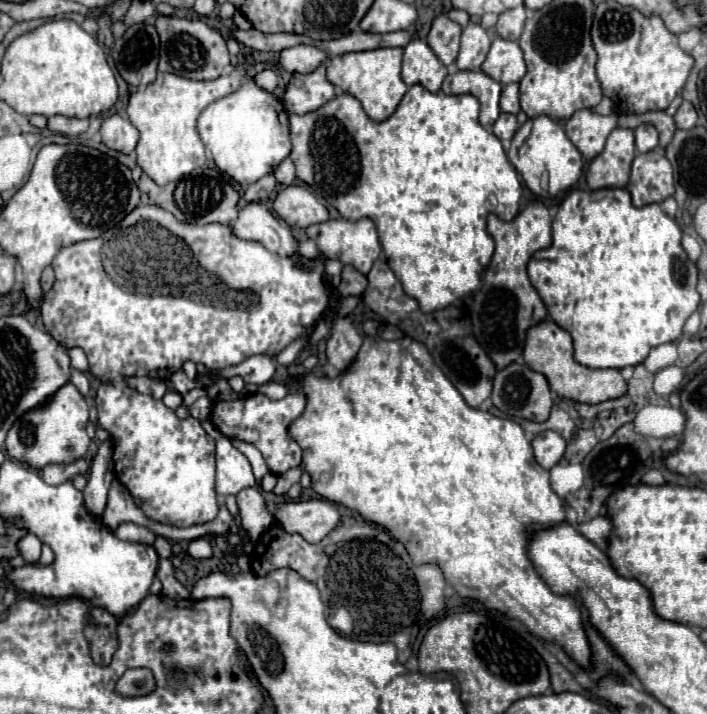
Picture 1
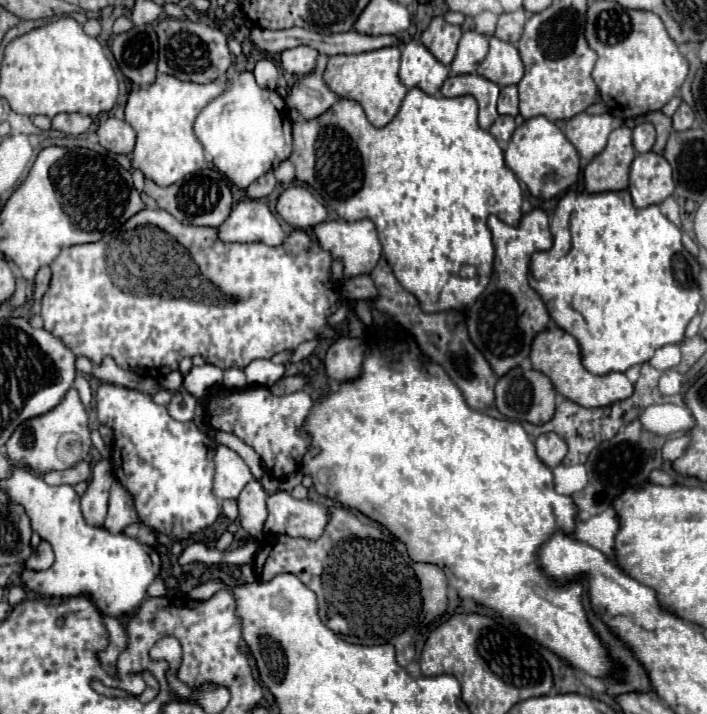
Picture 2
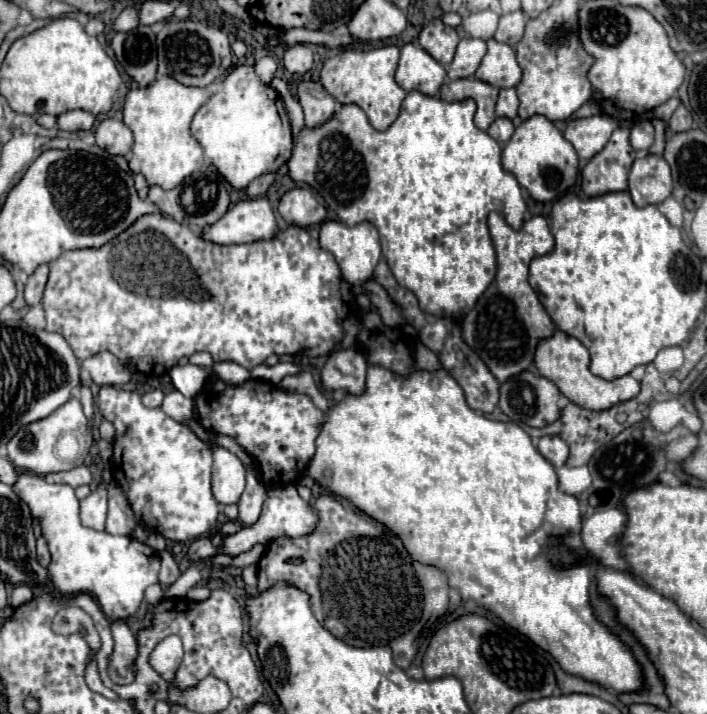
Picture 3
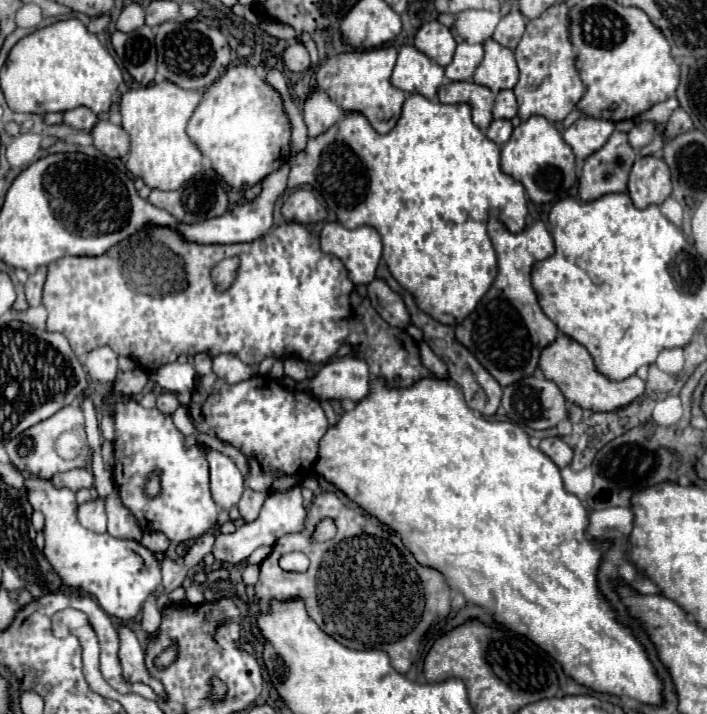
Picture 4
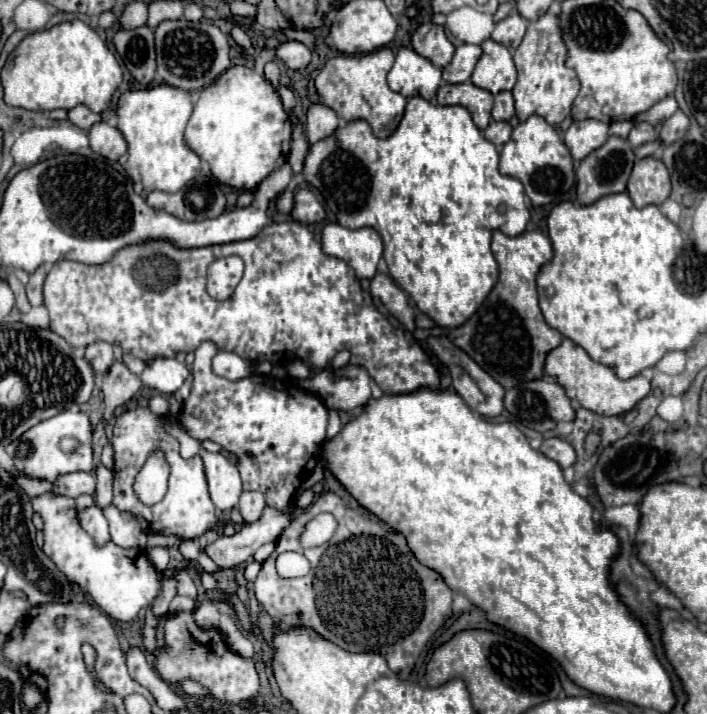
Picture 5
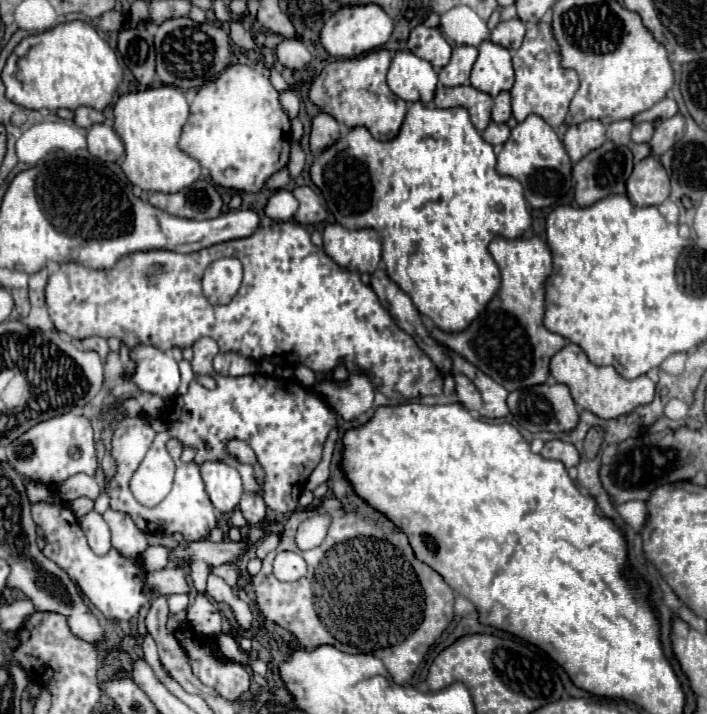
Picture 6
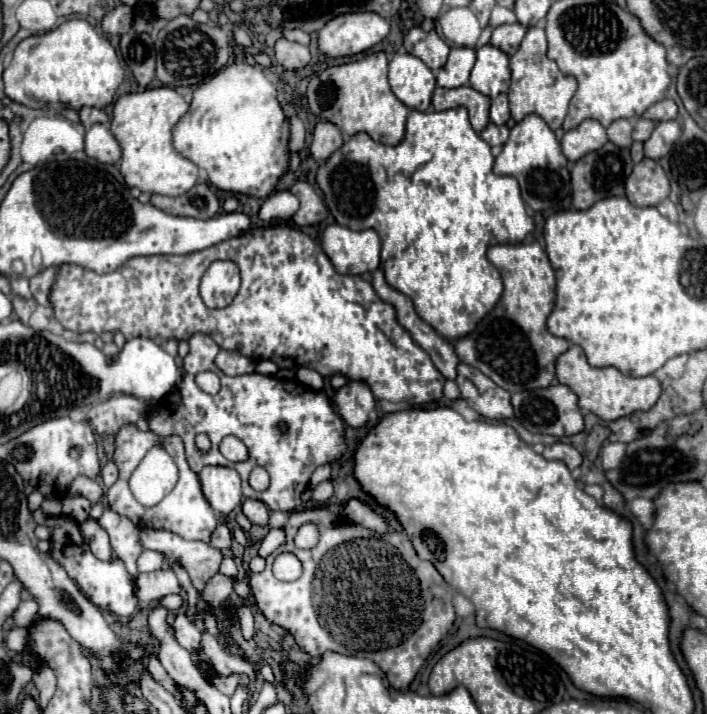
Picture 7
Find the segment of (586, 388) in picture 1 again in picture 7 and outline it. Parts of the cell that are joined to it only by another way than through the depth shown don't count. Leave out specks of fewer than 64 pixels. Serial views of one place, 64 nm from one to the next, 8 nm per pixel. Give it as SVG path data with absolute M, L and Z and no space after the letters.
M570 346L568 352L558 356L556 378L560 380L560 384L564 384L564 386L572 388L572 392L576 392L578 404L582 410L588 410L606 422L618 420L636 410L650 410L662 394L660 380L656 380L654 376L634 378L634 376L622 374L616 368L592 368L580 346Z

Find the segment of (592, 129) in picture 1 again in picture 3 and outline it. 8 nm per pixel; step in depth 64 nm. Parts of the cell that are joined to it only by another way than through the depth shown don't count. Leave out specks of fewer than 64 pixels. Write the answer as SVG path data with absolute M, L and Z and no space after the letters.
M596 114L590 118L578 118L568 122L564 130L564 138L574 146L578 158L590 160L596 152L604 148L604 144L608 142L610 134L616 128L618 128L618 120L604 114Z

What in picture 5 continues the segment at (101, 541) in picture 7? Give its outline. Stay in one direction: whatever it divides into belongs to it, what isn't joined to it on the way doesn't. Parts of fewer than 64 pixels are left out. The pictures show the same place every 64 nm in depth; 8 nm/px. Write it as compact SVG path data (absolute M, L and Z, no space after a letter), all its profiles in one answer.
M90 506L86 510L82 510L78 514L80 526L92 536L96 546L106 546L110 540L110 532L108 532L108 522L102 514L102 510L98 506Z

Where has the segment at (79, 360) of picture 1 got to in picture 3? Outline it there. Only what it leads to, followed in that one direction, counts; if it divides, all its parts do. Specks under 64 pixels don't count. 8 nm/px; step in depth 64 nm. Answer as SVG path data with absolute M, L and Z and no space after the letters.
M98 352L86 358L82 368L90 372L90 378L98 386L126 386L130 382L130 374L126 374L124 366L112 352Z

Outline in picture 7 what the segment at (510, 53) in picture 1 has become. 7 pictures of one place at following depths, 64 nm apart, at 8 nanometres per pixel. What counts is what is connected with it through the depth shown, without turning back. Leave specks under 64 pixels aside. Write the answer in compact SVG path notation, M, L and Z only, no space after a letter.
M490 44L482 46L476 52L476 64L470 74L470 86L488 98L496 98L502 92L508 92L510 86L510 68L508 56Z

